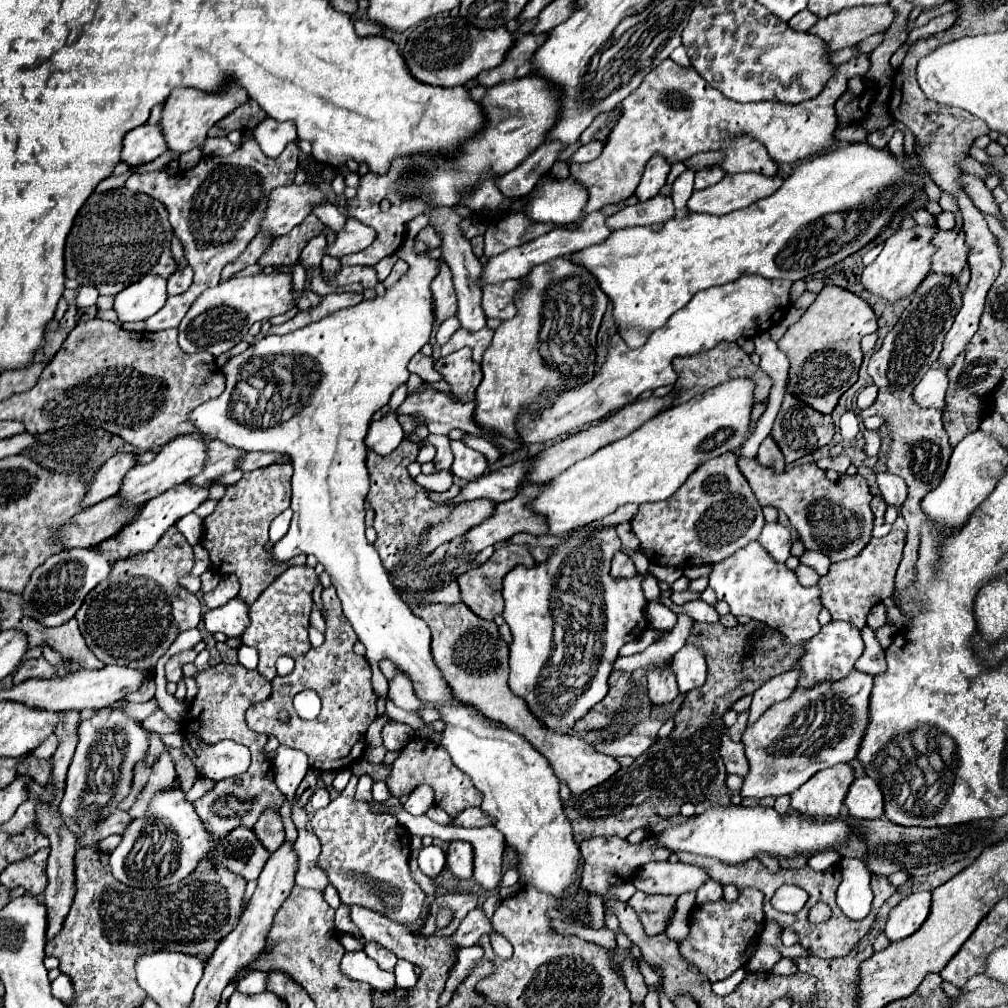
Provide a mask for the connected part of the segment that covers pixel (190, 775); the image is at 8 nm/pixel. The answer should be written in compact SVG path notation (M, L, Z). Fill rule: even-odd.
M168 748L168 752L172 754L172 760L176 764L176 770L178 770L178 776L182 778L182 788L190 790L192 784L196 782L198 774L196 774L196 768L192 764L192 760L184 754L182 748Z

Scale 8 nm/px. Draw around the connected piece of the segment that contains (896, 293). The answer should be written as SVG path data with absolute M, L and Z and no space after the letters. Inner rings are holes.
M916 226L916 228L910 228L910 230L900 228L896 234L892 234L886 240L880 256L870 266L864 268L862 286L868 292L884 298L888 304L894 304L902 298L912 296L912 292L918 288L918 284L930 272L932 254L936 252L936 248L930 244L934 234L936 234L936 228L926 228L926 226Z

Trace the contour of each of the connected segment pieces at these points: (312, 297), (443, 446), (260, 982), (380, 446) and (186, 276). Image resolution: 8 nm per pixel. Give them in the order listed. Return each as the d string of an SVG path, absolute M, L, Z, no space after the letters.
M292 290L294 294L294 300L296 300L296 306L302 310L302 306L317 306L320 303L320 296L318 294L314 294L312 290L302 290L302 292L296 292L296 290Z
M430 434L426 440L436 446L436 456L434 456L436 472L450 468L452 460L454 460L452 450L450 450L450 438L448 436L434 436L434 434Z
M260 970L248 972L242 980L238 980L238 986L236 988L242 994L258 994L258 992L264 992L266 990L266 972L260 972Z
M390 412L386 418L370 424L370 430L366 436L366 448L380 454L380 456L386 456L394 448L398 448L402 438L404 438L404 430L398 424L396 414Z
M186 266L184 270L178 270L174 272L170 278L168 278L168 294L182 294L188 290L188 286L192 284L192 270Z

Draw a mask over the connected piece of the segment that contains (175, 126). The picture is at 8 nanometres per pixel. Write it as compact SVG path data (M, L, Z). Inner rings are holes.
M232 86L224 94L206 94L196 88L176 88L170 94L170 98L164 102L162 118L158 122L158 126L162 128L162 136L168 144L168 150L174 154L184 154L190 152L192 148L202 148L208 130L246 100L248 100L248 92L236 86Z

